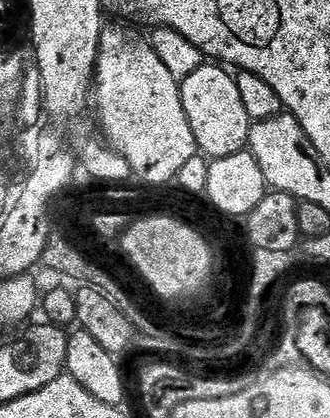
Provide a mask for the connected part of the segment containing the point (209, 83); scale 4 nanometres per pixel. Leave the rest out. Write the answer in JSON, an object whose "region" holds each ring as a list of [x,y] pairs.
{"region":[[[204,62],[203,66],[180,82],[179,92],[185,117],[189,117],[189,129],[193,129],[196,148],[208,160],[233,157],[233,153],[248,150],[253,120],[241,102],[235,75],[226,66]]]}

